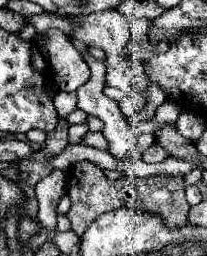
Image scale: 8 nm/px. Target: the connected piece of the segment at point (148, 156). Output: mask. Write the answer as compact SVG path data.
M153 144L145 154L143 154L143 162L147 164L153 164L153 162L163 162L169 154L159 146L159 144Z

